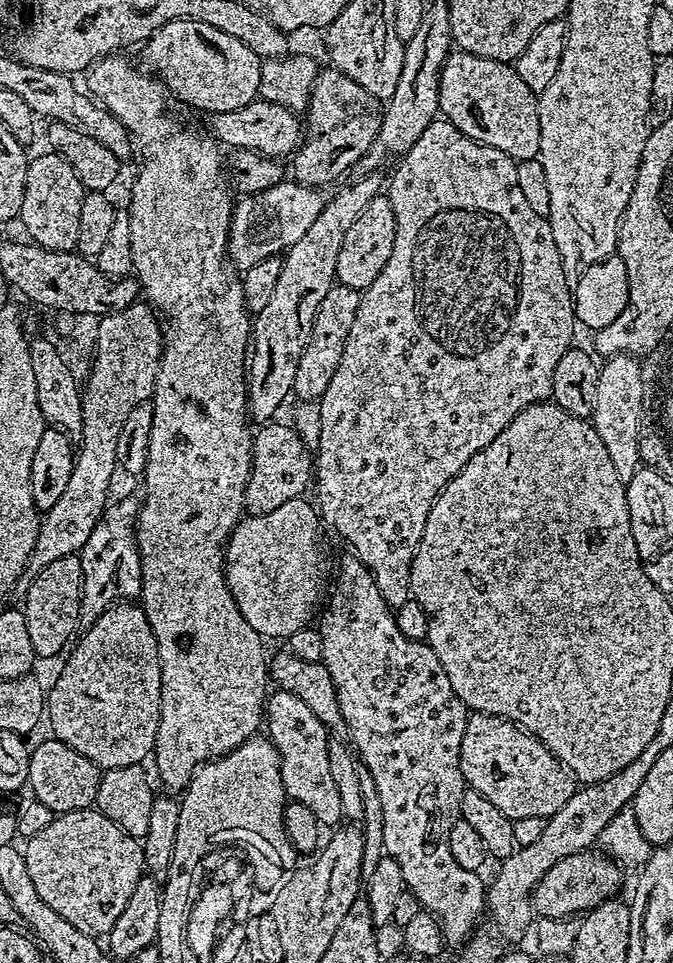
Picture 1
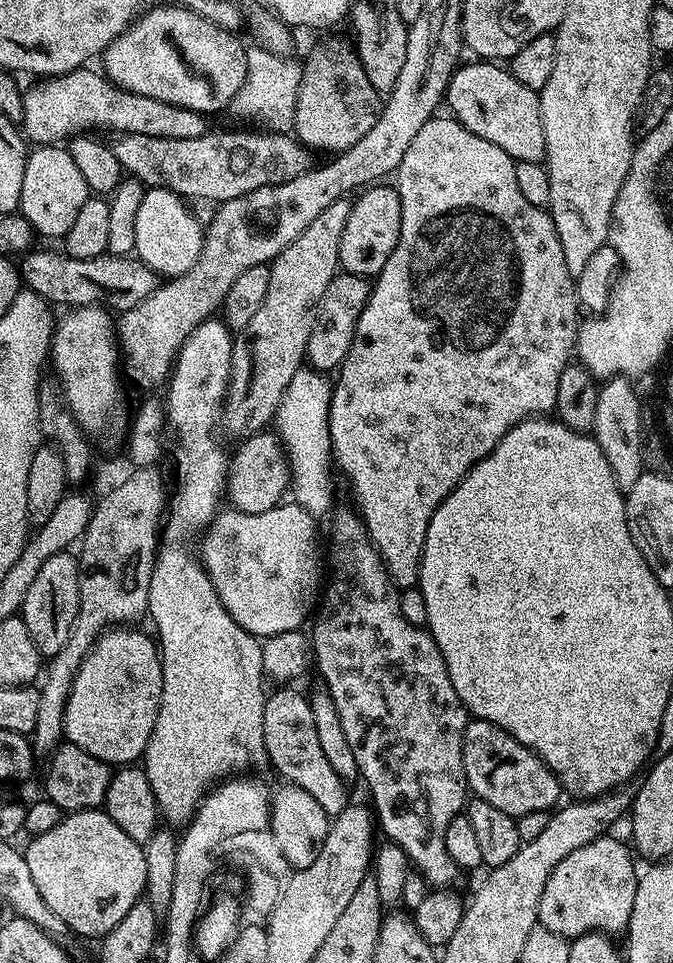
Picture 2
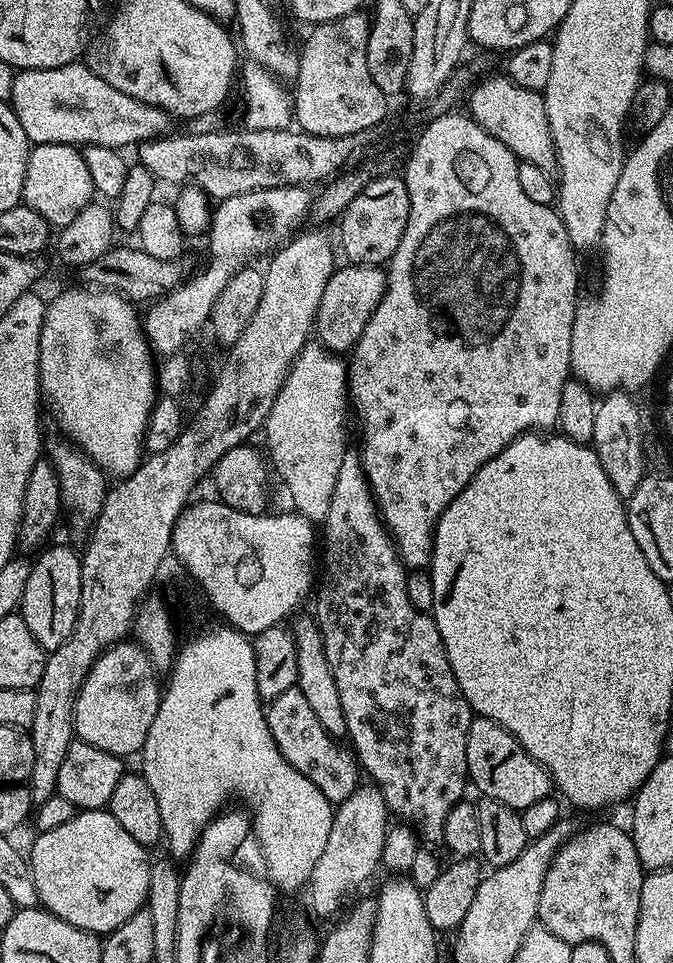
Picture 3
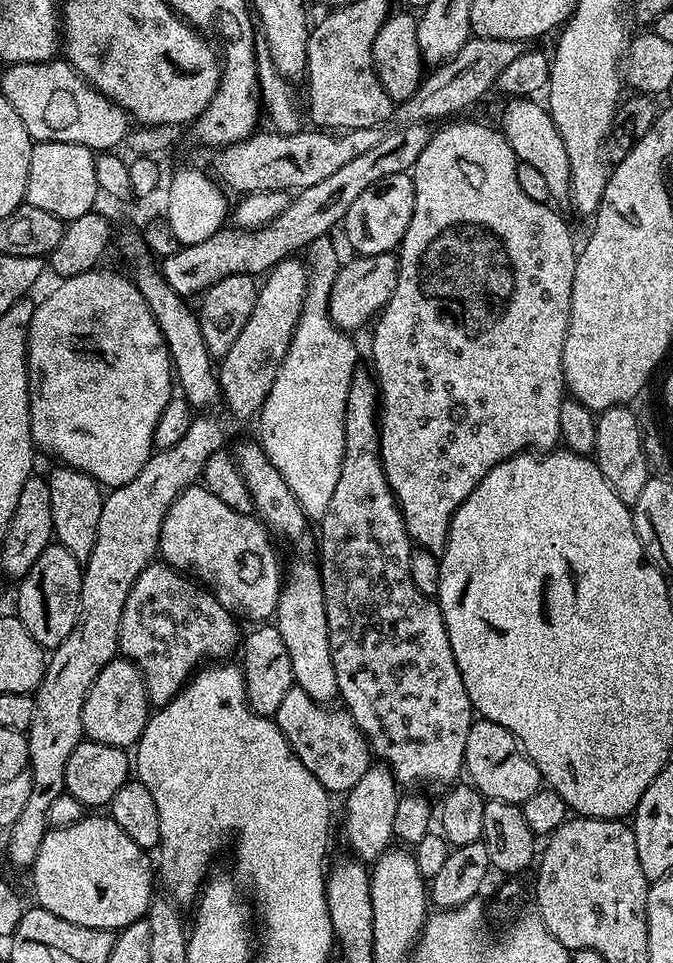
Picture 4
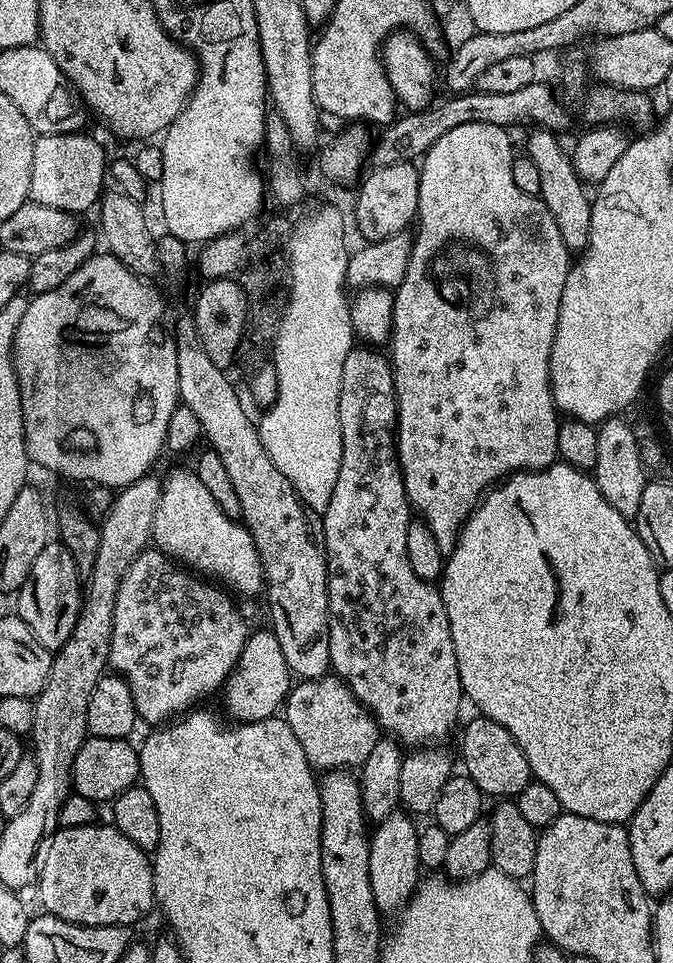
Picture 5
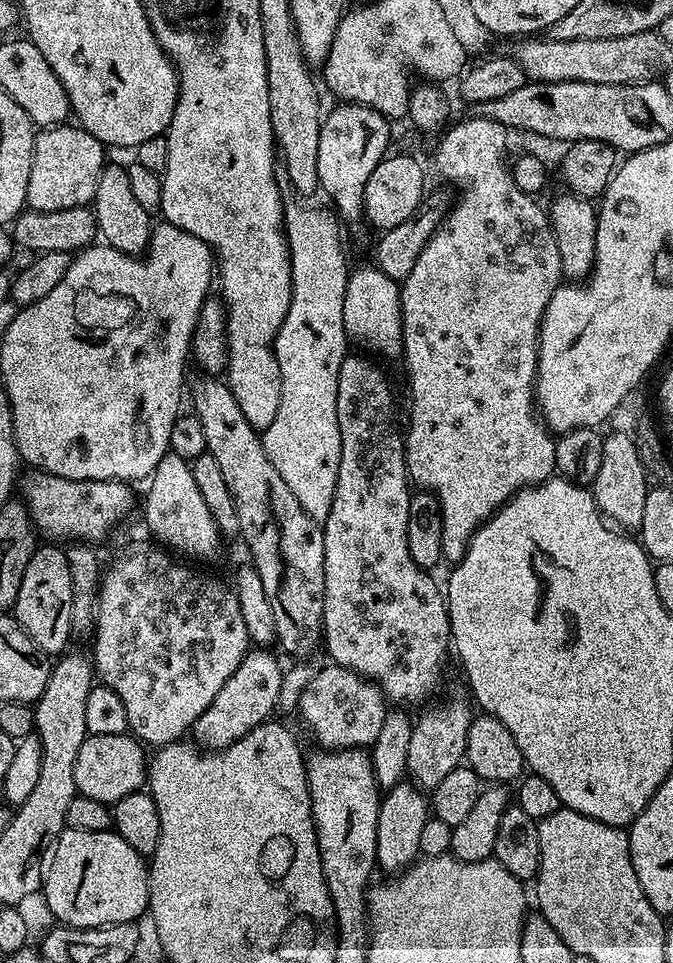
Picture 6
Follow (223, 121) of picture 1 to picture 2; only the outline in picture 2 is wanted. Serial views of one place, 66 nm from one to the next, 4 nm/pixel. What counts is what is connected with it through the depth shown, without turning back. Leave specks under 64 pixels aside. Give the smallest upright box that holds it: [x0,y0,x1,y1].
[22,66,209,146]

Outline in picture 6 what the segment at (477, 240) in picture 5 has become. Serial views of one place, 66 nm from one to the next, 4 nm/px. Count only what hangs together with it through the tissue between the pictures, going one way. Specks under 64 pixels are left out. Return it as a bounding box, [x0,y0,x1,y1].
[400,116,564,566]

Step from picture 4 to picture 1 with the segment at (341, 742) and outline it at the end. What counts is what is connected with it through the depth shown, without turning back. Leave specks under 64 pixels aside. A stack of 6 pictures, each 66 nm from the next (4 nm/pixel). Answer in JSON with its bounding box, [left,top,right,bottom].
[266,690,344,826]

